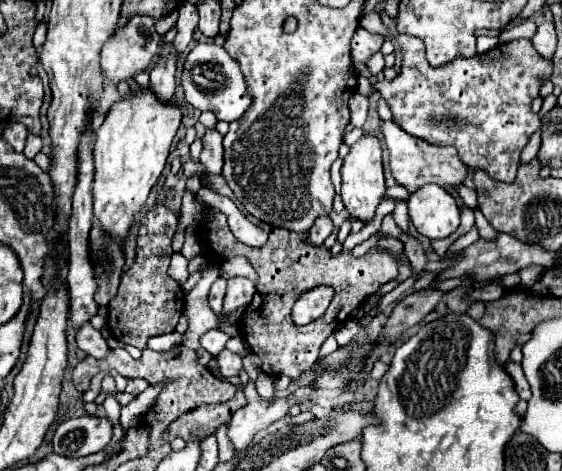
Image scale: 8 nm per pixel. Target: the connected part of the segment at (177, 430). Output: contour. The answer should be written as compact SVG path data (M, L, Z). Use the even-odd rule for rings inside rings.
M223 378L229 380L237 386L237 394L223 404L213 404L213 406L205 406L205 408L195 408L183 416L179 416L175 422L169 424L169 428L163 432L163 442L171 442L175 436L183 436L187 440L187 434L191 434L191 430L199 430L199 438L205 438L207 434L213 434L219 424L231 420L231 414L235 410L239 410L239 406L243 406L243 390L239 386L239 378Z

